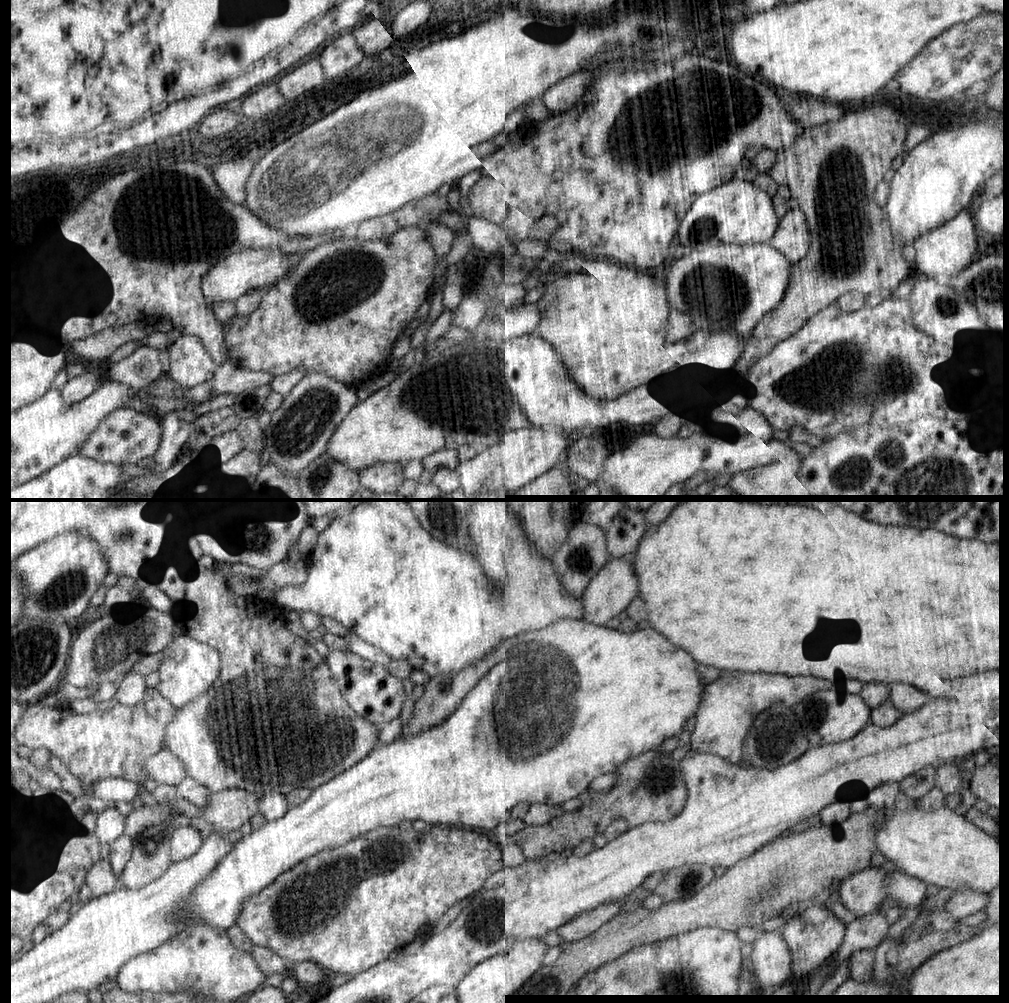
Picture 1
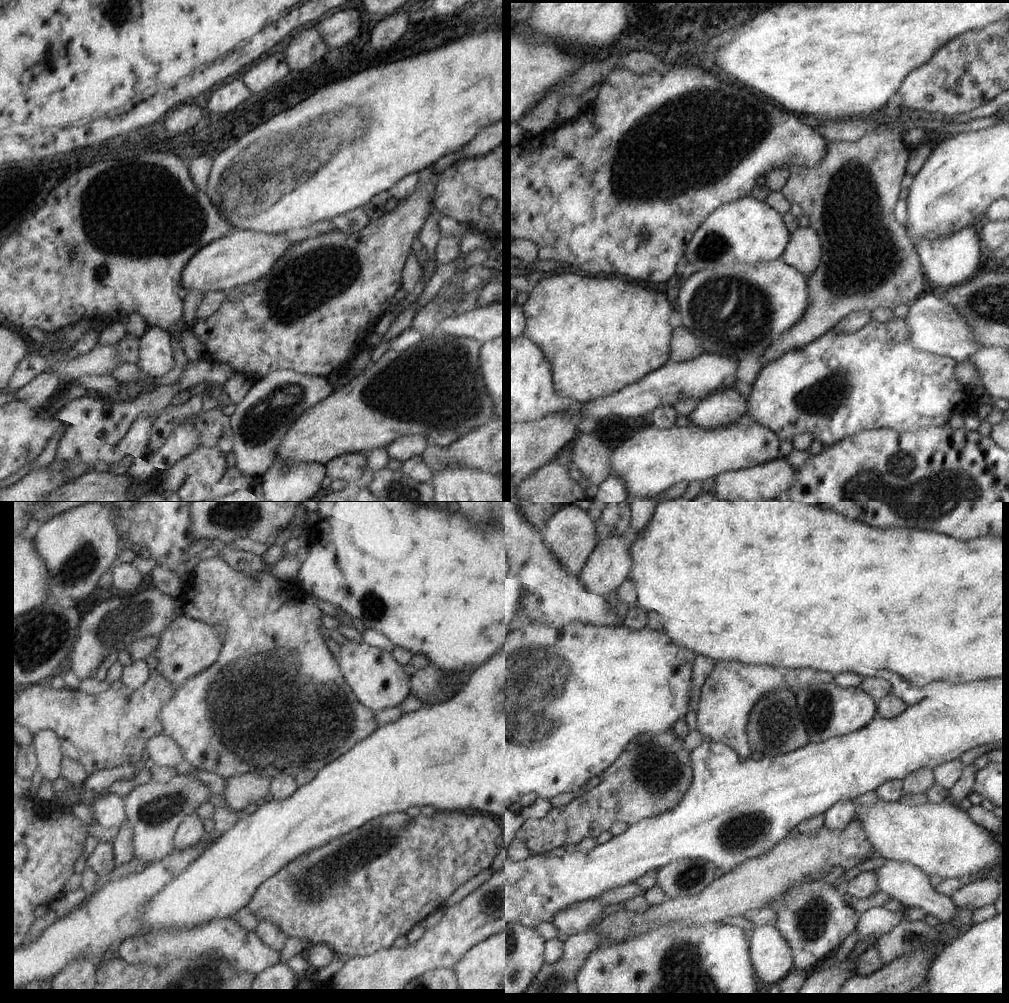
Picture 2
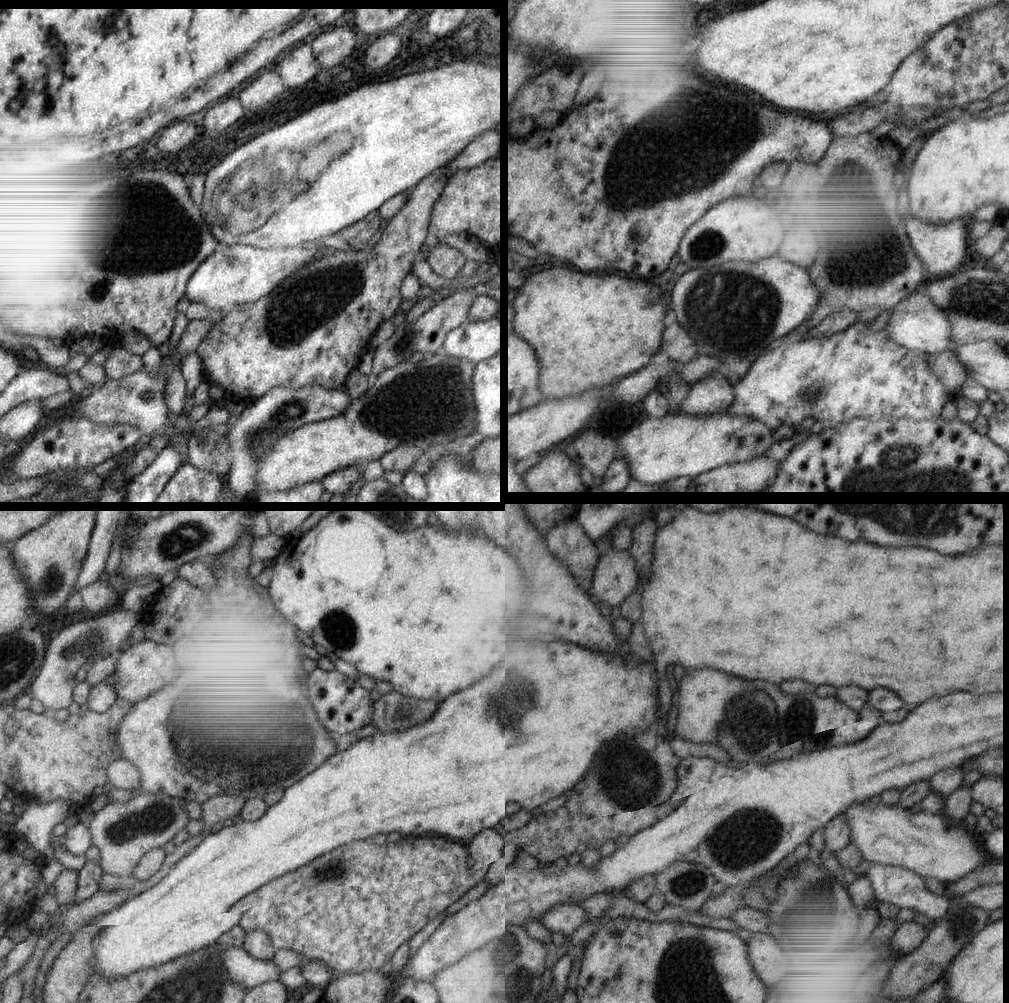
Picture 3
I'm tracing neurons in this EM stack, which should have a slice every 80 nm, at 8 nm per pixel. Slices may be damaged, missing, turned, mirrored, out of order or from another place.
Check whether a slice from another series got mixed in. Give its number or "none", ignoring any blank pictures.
none

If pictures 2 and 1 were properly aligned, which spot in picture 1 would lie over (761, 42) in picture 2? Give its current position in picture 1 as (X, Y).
(751, 28)

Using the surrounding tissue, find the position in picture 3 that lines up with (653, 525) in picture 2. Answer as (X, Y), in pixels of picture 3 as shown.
(652, 543)

